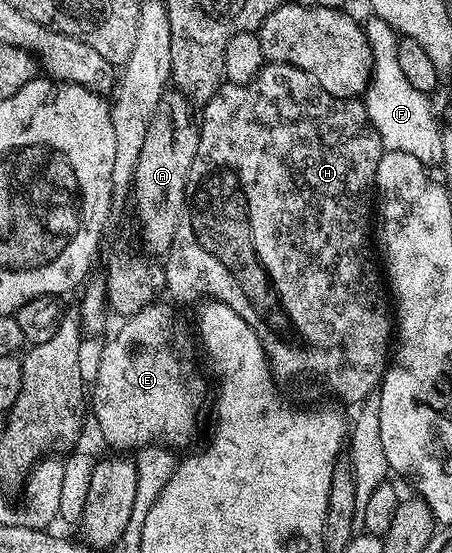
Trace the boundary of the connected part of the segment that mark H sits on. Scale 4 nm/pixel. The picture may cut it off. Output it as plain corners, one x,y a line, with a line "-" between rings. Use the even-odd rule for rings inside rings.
269,61
250,83
222,83
215,97
204,103
202,111
205,112
199,115
198,151
186,181
184,211
175,229
174,240
163,259
164,290
167,295
169,291
168,298
189,303
192,299
208,297
235,309
235,313
239,313
239,317
243,317
243,321
255,329
255,339
263,345
274,379
322,379
342,399
342,404
364,403
378,390
391,355
391,303
383,286
383,275
374,248
373,251
369,248
369,206
375,203
377,170
383,148
364,102
357,97
335,97
307,73
303,73
303,69
290,63

